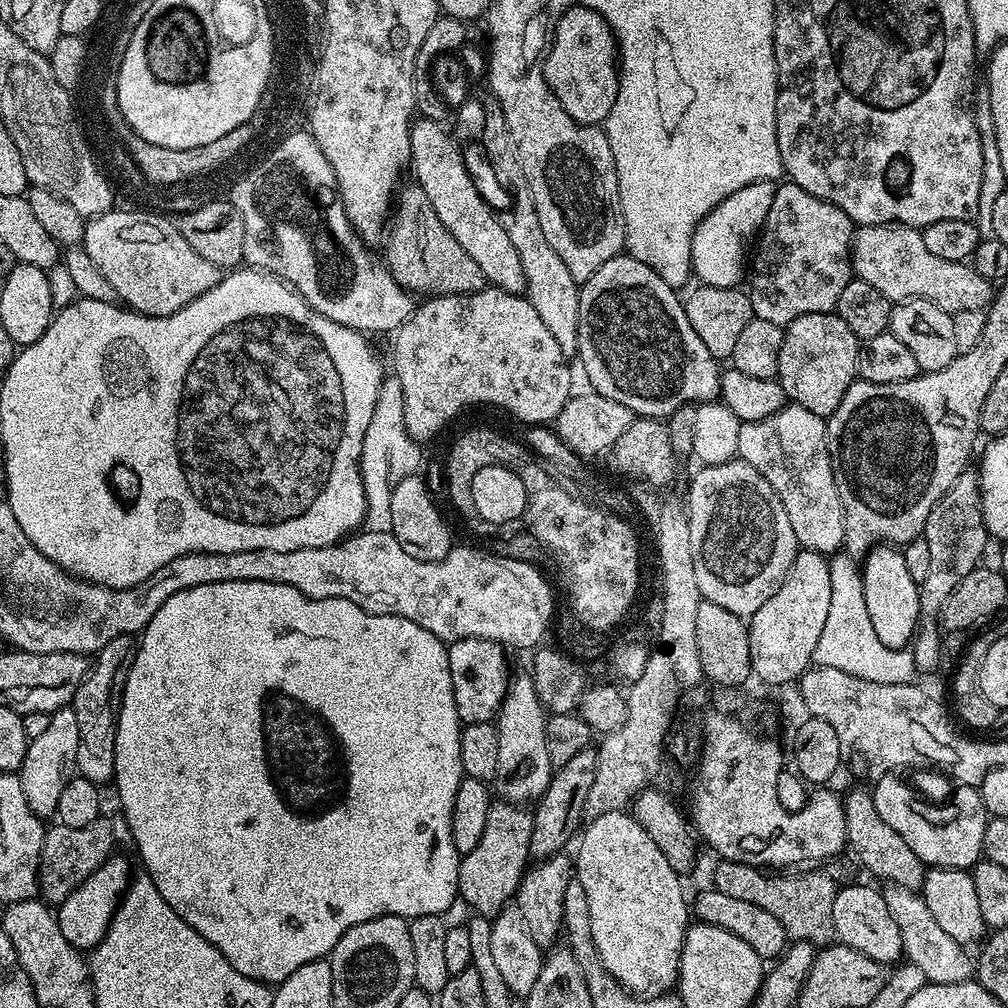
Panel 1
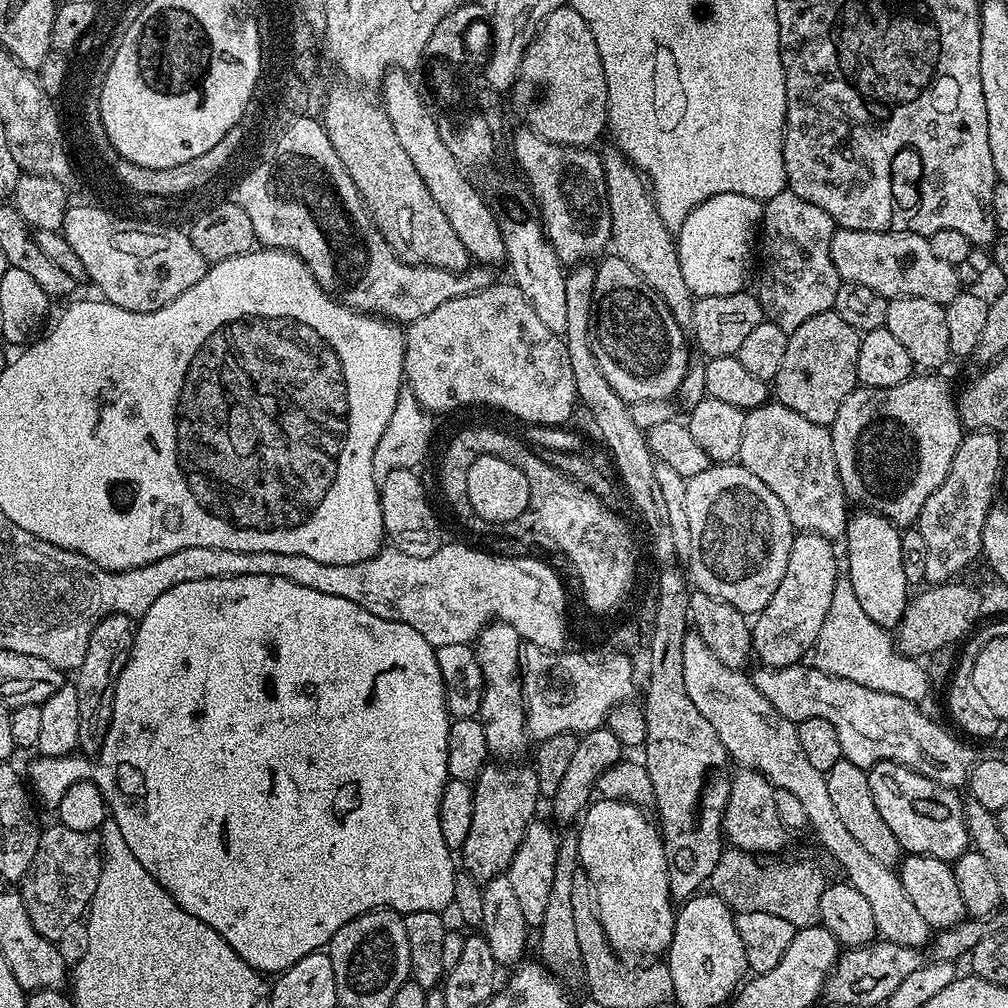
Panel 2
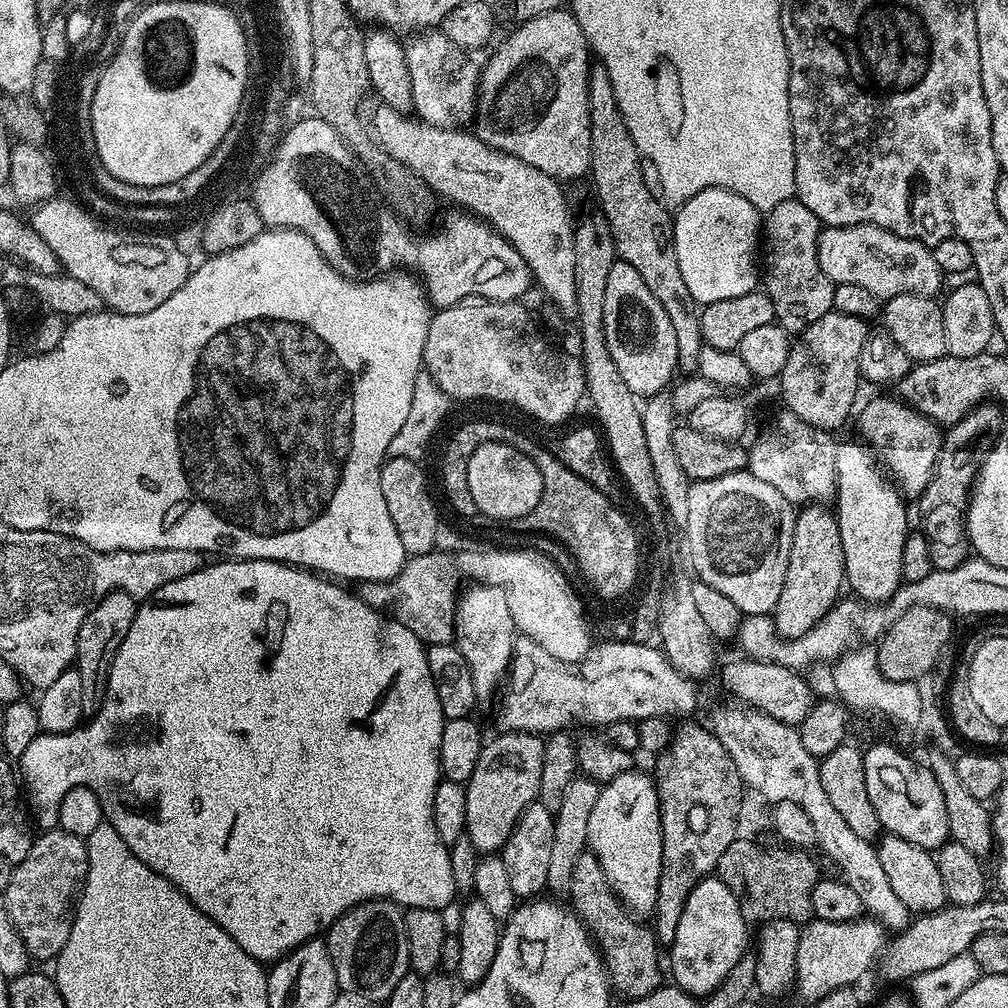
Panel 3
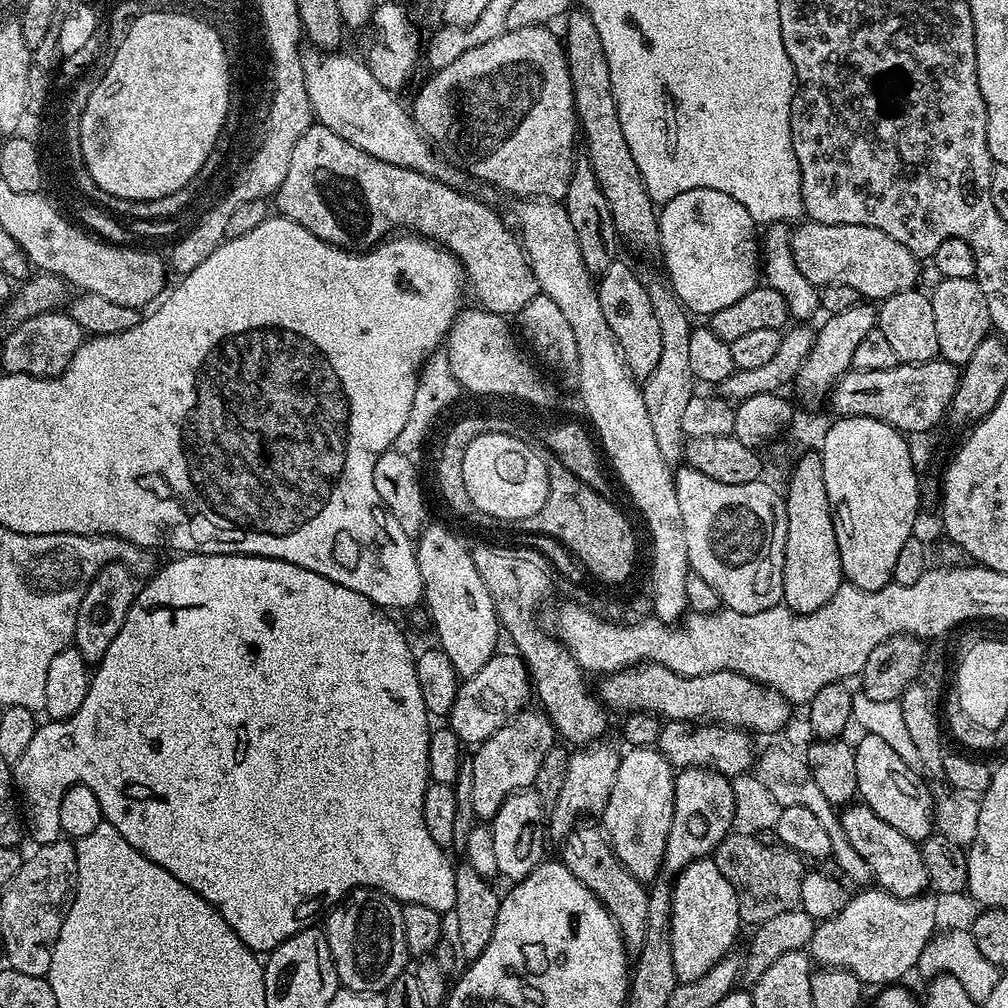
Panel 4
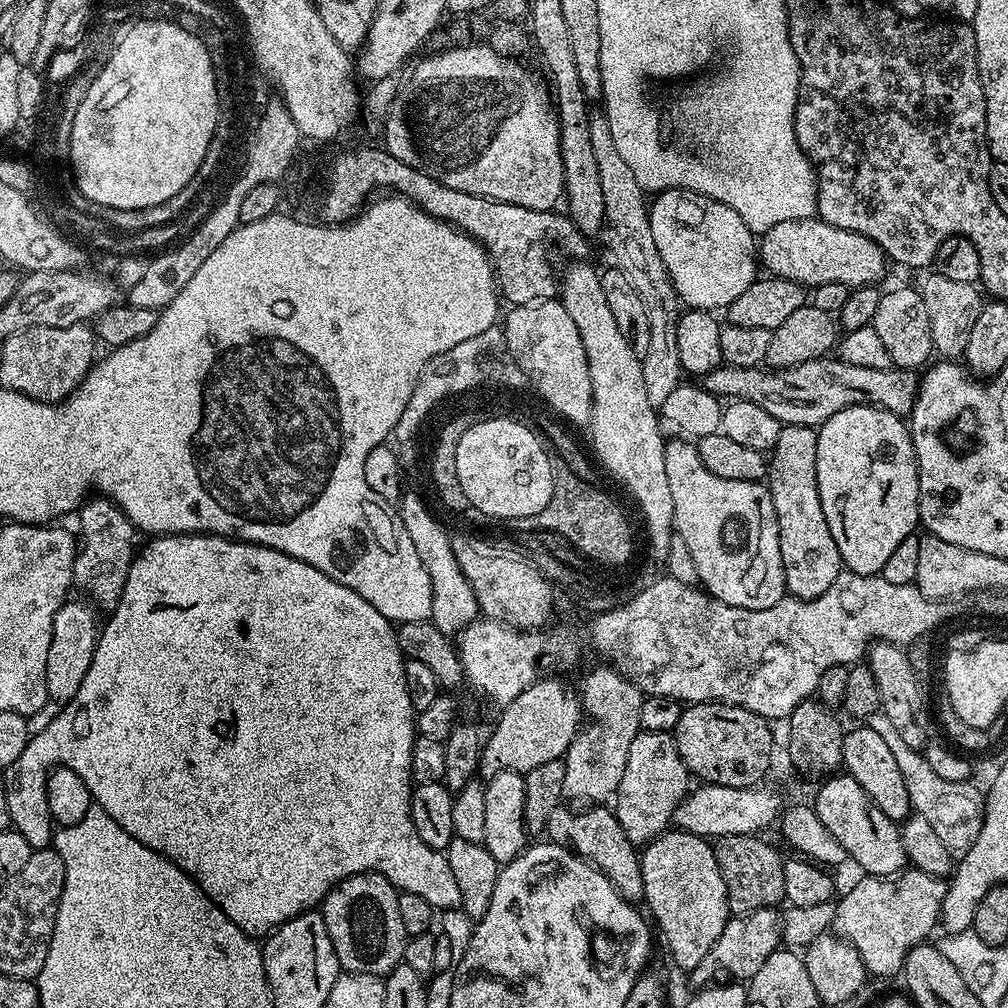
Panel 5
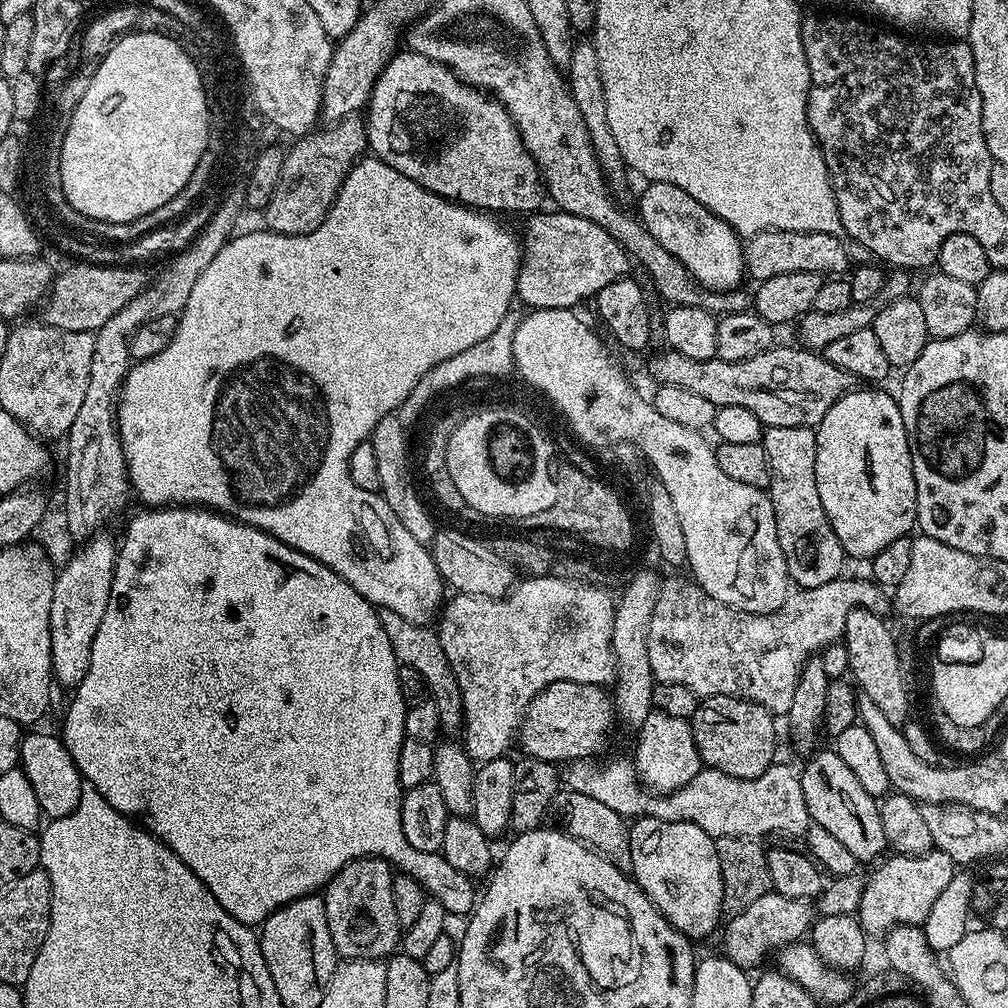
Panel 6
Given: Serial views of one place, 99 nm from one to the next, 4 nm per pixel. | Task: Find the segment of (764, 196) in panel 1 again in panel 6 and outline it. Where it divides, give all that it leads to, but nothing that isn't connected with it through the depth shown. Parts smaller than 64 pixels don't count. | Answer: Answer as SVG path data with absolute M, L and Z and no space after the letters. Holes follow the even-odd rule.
M654 180L647 187L640 200L639 212L647 232L658 238L658 242L662 242L662 246L666 246L666 250L670 250L670 254L674 254L674 258L678 258L678 262L688 268L688 273L703 288L711 292L735 289L739 285L736 283L746 276L744 246L736 231L725 220L706 210L702 202L694 202L686 190L670 186L670 182Z

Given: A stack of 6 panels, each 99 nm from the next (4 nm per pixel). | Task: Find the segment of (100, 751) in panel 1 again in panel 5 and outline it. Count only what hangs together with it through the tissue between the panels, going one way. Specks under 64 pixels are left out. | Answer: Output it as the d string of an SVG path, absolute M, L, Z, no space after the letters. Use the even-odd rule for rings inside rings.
M107 498L95 499L89 499L78 512L78 517L80 516L78 536L82 543L76 554L72 578L75 587L81 588L85 592L83 595L101 613L104 611L104 614L108 614L122 598L122 590L126 586L126 574L130 574L134 555L132 543L135 542L136 536L138 537L138 529L129 520L127 514L111 500Z

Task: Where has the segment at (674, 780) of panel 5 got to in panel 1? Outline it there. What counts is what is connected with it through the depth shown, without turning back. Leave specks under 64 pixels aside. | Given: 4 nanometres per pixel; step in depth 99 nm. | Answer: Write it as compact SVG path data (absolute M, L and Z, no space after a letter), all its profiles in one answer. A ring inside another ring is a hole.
M627 811L603 812L601 816L591 817L587 821L579 840L580 849L574 852L574 876L575 879L582 882L582 890L586 890L586 902L590 906L590 934L592 935L592 941L594 942L596 953L602 962L602 966L606 966L608 973L623 988L627 988L629 993L638 996L658 996L667 993L671 989L668 987L671 984L673 987L680 975L680 955L682 954L682 946L684 945L684 933L690 927L690 904L689 901L688 904L684 901L684 888L680 885L680 880L682 880L681 873L675 872L672 869L670 862L666 862L666 857L662 855L662 850L658 850L657 844L650 838L650 834L646 834L646 830L642 830L640 823Z

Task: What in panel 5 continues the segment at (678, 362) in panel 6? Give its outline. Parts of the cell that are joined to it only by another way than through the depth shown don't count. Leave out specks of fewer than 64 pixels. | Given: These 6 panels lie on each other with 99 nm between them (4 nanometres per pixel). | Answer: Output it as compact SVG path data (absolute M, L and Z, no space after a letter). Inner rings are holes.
M821 358L771 370L760 366L735 368L724 364L702 377L702 386L721 398L754 402L762 406L762 410L774 414L781 425L801 424L816 428L838 414L838 410L859 404L871 404L873 408L881 408L895 416L907 417L916 401L918 376L906 368L893 366L886 370L870 370L867 366L850 366L850 362L842 362L838 358Z

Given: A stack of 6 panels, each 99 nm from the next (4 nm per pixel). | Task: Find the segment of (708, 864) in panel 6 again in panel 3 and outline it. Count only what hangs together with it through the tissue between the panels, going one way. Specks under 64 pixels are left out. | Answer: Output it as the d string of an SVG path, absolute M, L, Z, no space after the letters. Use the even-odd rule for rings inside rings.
M715 875L706 877L704 880L698 882L698 886L694 886L694 890L690 890L690 898L686 898L686 910L682 910L682 918L678 922L675 932L671 933L670 940L672 940L672 976L674 979L675 987L688 992L691 996L703 998L710 995L717 986L722 982L722 978L726 978L726 974L730 974L730 969L734 967L734 962L738 962L738 958L742 958L746 954L747 946L750 944L750 936L748 940L748 931L750 925L747 920L742 918L742 914L738 910L738 898L734 898L734 894L726 887L719 878Z

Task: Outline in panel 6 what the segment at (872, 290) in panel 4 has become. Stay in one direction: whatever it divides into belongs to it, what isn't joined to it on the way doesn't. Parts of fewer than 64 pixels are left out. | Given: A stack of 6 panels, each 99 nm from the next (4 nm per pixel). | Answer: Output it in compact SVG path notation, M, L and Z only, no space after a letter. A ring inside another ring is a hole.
M768 228L765 232L755 232L754 235L747 237L743 241L744 246L744 270L749 277L753 276L753 281L759 282L766 278L778 278L778 274L798 274L798 270L810 270L811 272L823 272L825 274L844 274L850 268L850 252L846 247L845 241L840 236L831 236L830 234L822 234L821 232L795 232L794 230L778 230L777 228Z

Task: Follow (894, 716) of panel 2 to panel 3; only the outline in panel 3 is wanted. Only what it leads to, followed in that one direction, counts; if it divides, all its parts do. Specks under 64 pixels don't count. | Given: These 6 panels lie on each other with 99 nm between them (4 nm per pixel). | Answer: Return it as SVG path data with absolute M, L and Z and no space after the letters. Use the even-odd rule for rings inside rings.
M739 658L732 660L720 672L720 684L733 696L733 701L759 712L764 712L778 722L798 726L810 714L814 703L812 688L799 671L771 664L765 660Z

